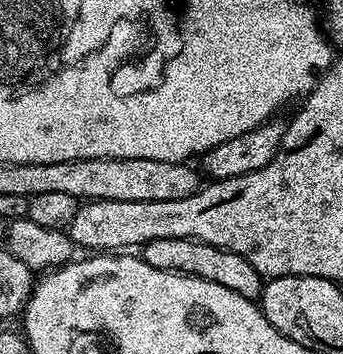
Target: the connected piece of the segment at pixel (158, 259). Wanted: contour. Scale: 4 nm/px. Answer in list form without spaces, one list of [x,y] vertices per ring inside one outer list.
[[[160,238],[151,240],[143,247],[143,257],[151,268],[159,268],[163,272],[172,274],[189,274],[193,278],[202,278],[215,284],[223,284],[223,288],[231,288],[231,292],[239,292],[239,296],[250,300],[261,297],[263,279],[243,256],[230,250],[215,248],[211,244],[197,242],[193,238]]]

